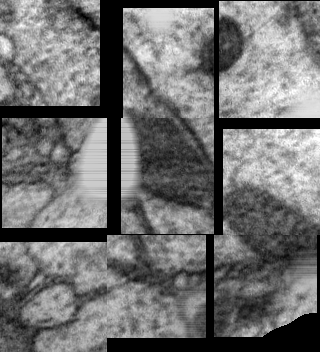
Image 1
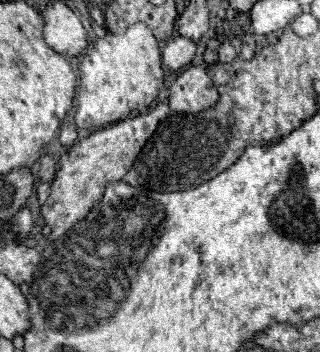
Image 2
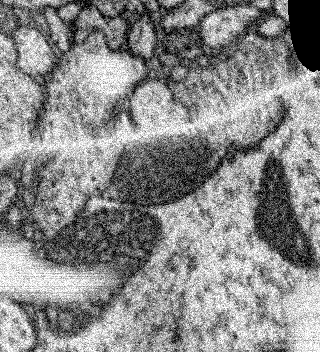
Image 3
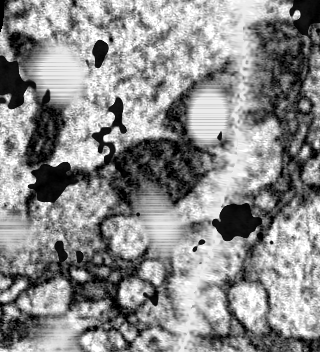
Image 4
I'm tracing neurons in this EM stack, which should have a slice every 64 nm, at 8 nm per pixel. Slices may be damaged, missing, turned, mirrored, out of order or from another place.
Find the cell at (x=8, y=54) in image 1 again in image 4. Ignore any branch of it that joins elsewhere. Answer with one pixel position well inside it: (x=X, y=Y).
(x=0, y=281)

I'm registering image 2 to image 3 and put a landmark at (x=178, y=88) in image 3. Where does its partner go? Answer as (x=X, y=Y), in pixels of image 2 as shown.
(x=218, y=76)

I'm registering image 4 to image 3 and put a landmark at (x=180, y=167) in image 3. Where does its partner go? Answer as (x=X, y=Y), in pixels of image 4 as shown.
(x=138, y=172)

